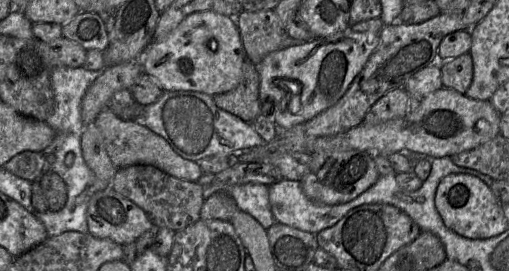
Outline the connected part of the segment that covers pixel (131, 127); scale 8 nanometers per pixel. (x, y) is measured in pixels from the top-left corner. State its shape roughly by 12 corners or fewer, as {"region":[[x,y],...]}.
{"region":[[104,109],[94,125],[117,169],[152,165],[198,182],[198,162],[182,158],[141,121]]}

